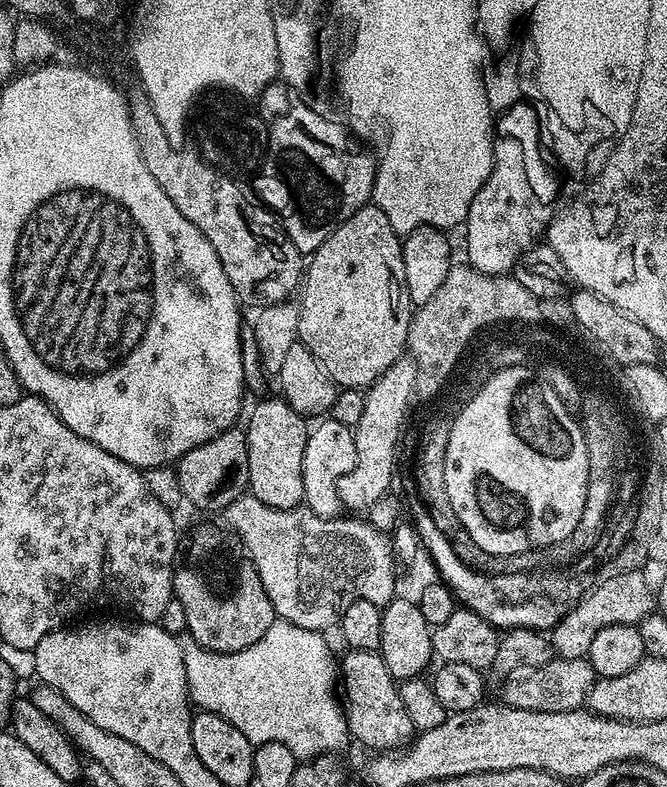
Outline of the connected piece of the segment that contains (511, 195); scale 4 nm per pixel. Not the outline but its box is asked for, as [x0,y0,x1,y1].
[466,188,558,276]

